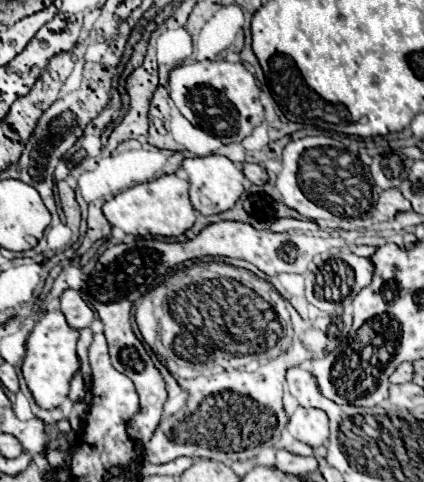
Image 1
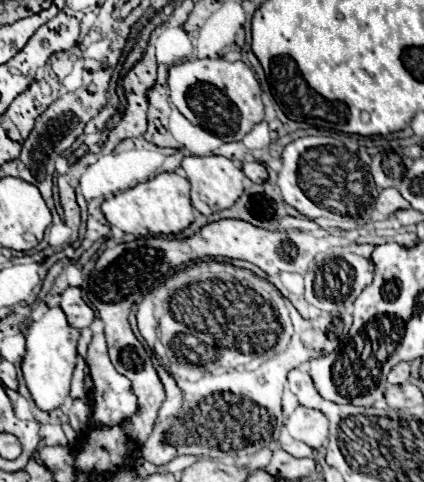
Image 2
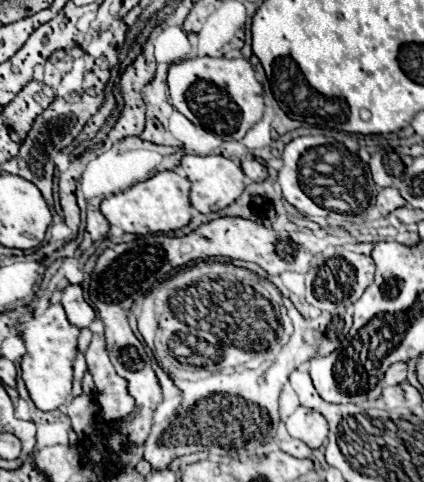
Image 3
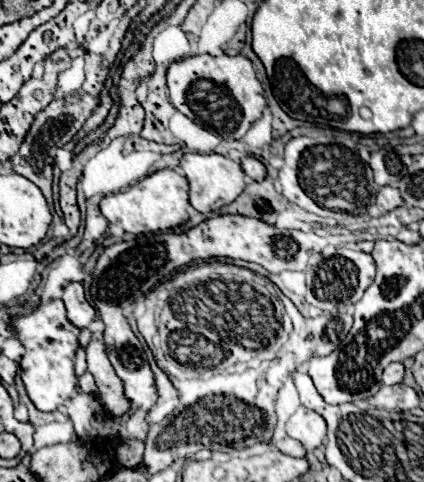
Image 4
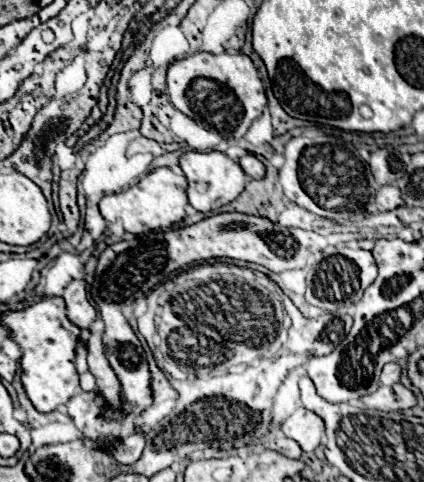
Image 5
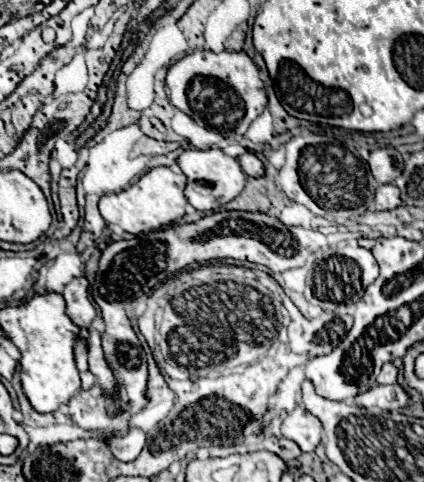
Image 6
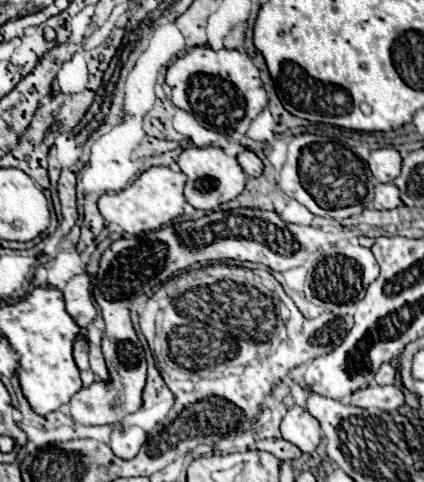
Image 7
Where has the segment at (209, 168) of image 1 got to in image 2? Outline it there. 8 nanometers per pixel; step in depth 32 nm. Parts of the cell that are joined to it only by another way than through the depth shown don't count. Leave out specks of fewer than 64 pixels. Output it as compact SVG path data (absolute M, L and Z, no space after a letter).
M186 156L182 160L182 168L190 182L192 206L206 216L230 208L244 192L244 172L232 160L228 160L224 156L204 156L204 158Z

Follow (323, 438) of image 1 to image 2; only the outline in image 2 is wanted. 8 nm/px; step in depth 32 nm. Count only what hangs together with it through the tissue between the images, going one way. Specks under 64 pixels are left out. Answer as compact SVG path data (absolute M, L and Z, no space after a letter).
M296 408L296 412L286 420L286 428L292 438L312 448L320 448L328 440L328 418L314 408Z

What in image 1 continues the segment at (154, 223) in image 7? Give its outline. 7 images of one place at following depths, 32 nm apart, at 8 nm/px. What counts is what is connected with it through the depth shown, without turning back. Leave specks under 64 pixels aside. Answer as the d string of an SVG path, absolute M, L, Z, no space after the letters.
M168 174L156 178L146 184L132 186L104 204L104 214L112 226L122 228L126 234L132 236L182 236L186 230L192 228L196 220L196 210L188 198L188 182L178 178L176 174Z

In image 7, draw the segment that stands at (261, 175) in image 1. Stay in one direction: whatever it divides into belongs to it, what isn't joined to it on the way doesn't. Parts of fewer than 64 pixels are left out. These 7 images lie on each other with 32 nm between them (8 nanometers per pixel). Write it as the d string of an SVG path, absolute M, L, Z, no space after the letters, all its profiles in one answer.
M244 150L242 154L238 154L238 162L242 166L242 170L248 174L248 176L260 176L262 174L262 160L250 152L250 150Z

